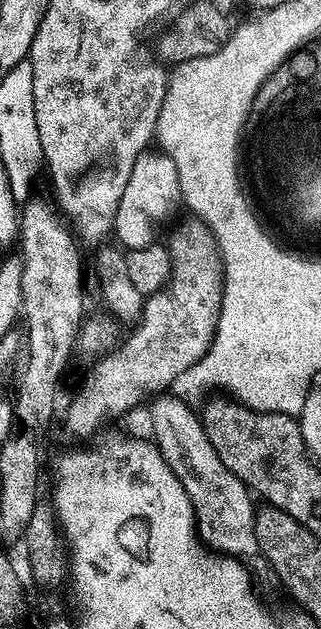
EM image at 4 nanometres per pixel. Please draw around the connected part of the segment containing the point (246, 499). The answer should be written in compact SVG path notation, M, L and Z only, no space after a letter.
M157 395L151 398L151 405L152 410L148 413L149 419L152 420L153 435L151 434L151 436L154 438L156 448L166 459L170 471L174 471L174 475L182 483L186 495L192 500L192 508L198 522L199 540L209 550L220 555L237 559L256 557L260 552L260 544L256 538L257 506L252 505L253 490L244 485L242 479L238 479L238 475L234 475L234 471L230 471L230 467L226 467L226 463L222 463L222 459L218 459L218 451L214 451L214 443L210 443L204 430L201 414L193 406L187 405L184 401L171 395Z

